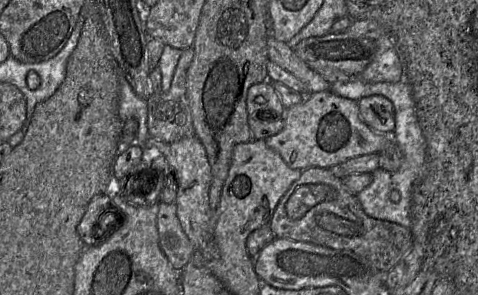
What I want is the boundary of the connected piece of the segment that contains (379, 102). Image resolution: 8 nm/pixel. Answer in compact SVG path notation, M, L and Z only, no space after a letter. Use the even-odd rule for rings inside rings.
M372 95L358 101L363 122L374 132L392 135L395 128L395 112L392 102L384 96Z

